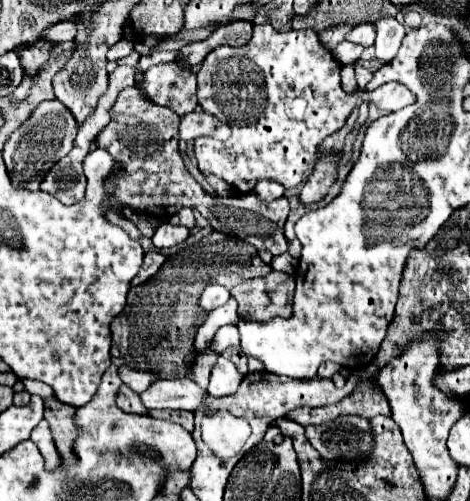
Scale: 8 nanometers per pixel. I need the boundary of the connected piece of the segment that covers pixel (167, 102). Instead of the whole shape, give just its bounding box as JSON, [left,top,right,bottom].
[141,61,197,115]

